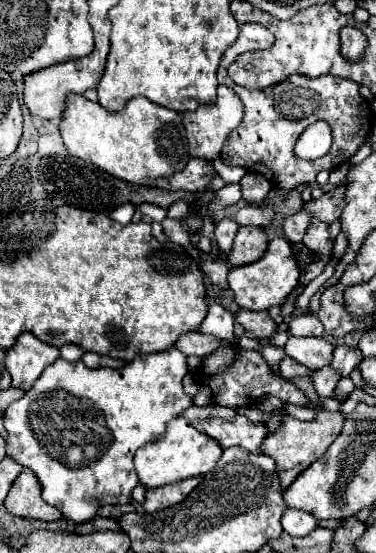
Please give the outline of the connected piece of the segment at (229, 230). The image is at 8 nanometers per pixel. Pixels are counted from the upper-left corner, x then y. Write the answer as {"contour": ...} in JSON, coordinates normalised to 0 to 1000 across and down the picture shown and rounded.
{"contour":[[[585,398],[569,412],[569,427],[574,427],[574,438],[580,448],[606,459],[617,452],[617,441],[622,441],[622,427],[628,427],[628,416],[633,416],[633,405],[622,398]]]}

